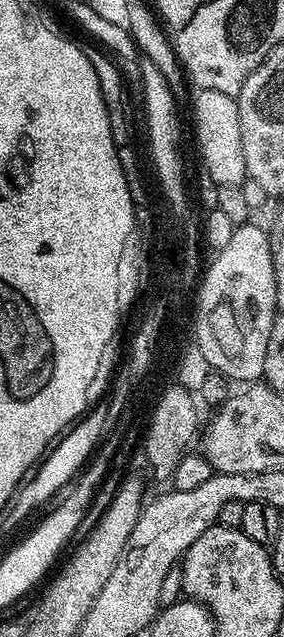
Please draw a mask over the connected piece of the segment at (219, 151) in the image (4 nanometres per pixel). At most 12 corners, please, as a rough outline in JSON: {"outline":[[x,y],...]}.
{"outline":[[194,92],[199,159],[216,188],[243,187],[234,95]]}

